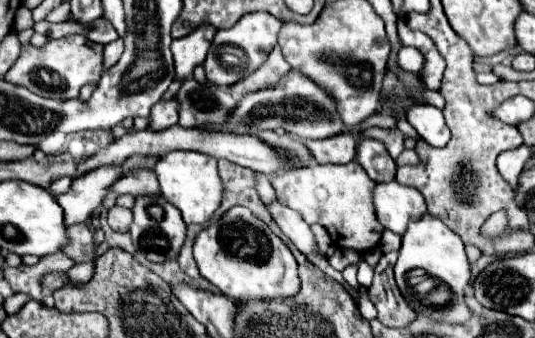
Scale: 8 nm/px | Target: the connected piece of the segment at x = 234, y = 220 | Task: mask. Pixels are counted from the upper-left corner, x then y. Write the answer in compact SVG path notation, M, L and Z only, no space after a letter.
M246 207L228 209L220 221L202 229L194 241L194 259L200 275L214 283L232 301L274 299L298 293L296 259L266 223L254 217Z

